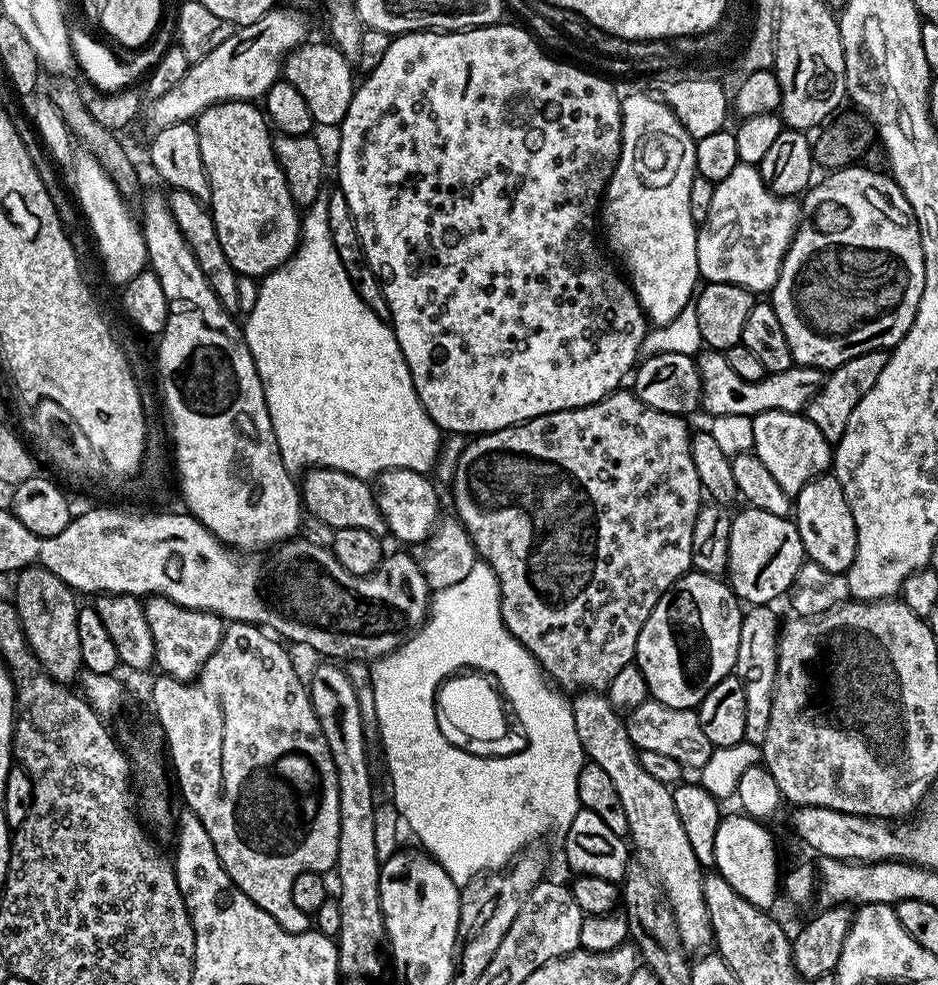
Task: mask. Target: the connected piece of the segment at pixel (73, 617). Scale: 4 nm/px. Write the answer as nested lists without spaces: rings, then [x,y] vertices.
[[[39,566],[20,569],[15,580],[16,596],[14,595],[14,603],[18,610],[18,618],[22,618],[26,638],[30,642],[38,662],[42,662],[42,666],[48,671],[50,678],[54,678],[59,684],[71,685],[82,672],[80,651],[78,650],[78,614],[80,608],[78,603],[76,604],[77,593],[69,588],[66,582],[62,582],[62,578],[50,574],[50,570]]]

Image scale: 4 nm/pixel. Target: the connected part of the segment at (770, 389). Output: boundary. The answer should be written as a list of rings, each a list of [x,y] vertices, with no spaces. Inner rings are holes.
[[[715,350],[701,351],[698,356],[698,365],[700,367],[700,402],[703,411],[708,411],[709,417],[753,417],[766,410],[803,413],[826,379],[821,369],[793,366],[781,372],[767,373],[759,382],[746,382],[738,378],[734,370],[730,370],[730,362],[726,362],[723,352]]]

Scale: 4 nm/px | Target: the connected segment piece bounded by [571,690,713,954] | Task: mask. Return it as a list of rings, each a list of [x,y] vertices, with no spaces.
[[[584,690],[571,701],[571,706],[578,742],[582,742],[585,757],[591,763],[602,766],[602,770],[606,770],[606,775],[613,780],[614,790],[618,790],[618,798],[622,801],[622,810],[626,810],[631,843],[635,851],[637,848],[642,855],[648,856],[644,857],[646,863],[652,875],[660,881],[660,889],[674,910],[674,918],[678,918],[678,934],[684,947],[689,953],[699,953],[704,950],[699,948],[713,943],[710,914],[702,894],[705,873],[698,858],[694,858],[694,850],[686,839],[686,830],[682,830],[682,822],[678,819],[678,810],[674,810],[672,788],[646,772],[640,761],[640,752],[630,742],[625,717],[610,706],[607,695]]]

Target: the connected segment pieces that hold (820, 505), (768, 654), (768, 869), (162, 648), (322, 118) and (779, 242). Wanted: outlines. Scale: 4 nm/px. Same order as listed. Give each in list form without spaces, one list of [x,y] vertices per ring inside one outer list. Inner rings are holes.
[[[835,474],[815,476],[794,498],[794,519],[796,529],[802,538],[805,557],[811,563],[822,566],[822,570],[847,573],[848,567],[854,562],[854,554],[858,550],[858,534],[854,526],[854,514],[850,514],[850,502],[846,502],[846,494]]]
[[[752,606],[743,613],[738,634],[738,658],[734,674],[742,682],[746,694],[746,730],[744,740],[747,743],[763,746],[766,742],[766,730],[770,730],[770,710],[776,689],[776,652],[780,648],[781,621],[776,621],[775,607]]]
[[[740,814],[723,815],[720,819],[718,831],[714,840],[715,869],[719,875],[726,878],[726,882],[738,891],[748,902],[764,911],[772,909],[776,900],[778,886],[778,856],[771,834],[758,822],[748,816]]]
[[[150,596],[143,601],[146,622],[150,626],[150,638],[154,638],[155,667],[163,675],[176,680],[195,680],[206,658],[218,650],[226,624],[212,612],[200,612],[197,608],[183,608],[165,596]]]
[[[331,42],[312,43],[301,44],[285,58],[282,76],[290,82],[290,86],[294,86],[302,93],[302,98],[306,98],[306,106],[310,106],[310,114],[317,125],[338,126],[346,118],[346,110],[350,110],[354,91],[354,80],[352,84],[354,68],[339,52],[335,44]]]
[[[755,164],[734,166],[727,178],[715,181],[714,198],[710,198],[710,214],[704,224],[699,225],[696,233],[696,257],[701,277],[709,284],[726,282],[747,288],[753,294],[771,293],[778,282],[782,262],[786,258],[796,230],[802,223],[802,208],[793,197],[775,196],[767,182],[760,176]]]

